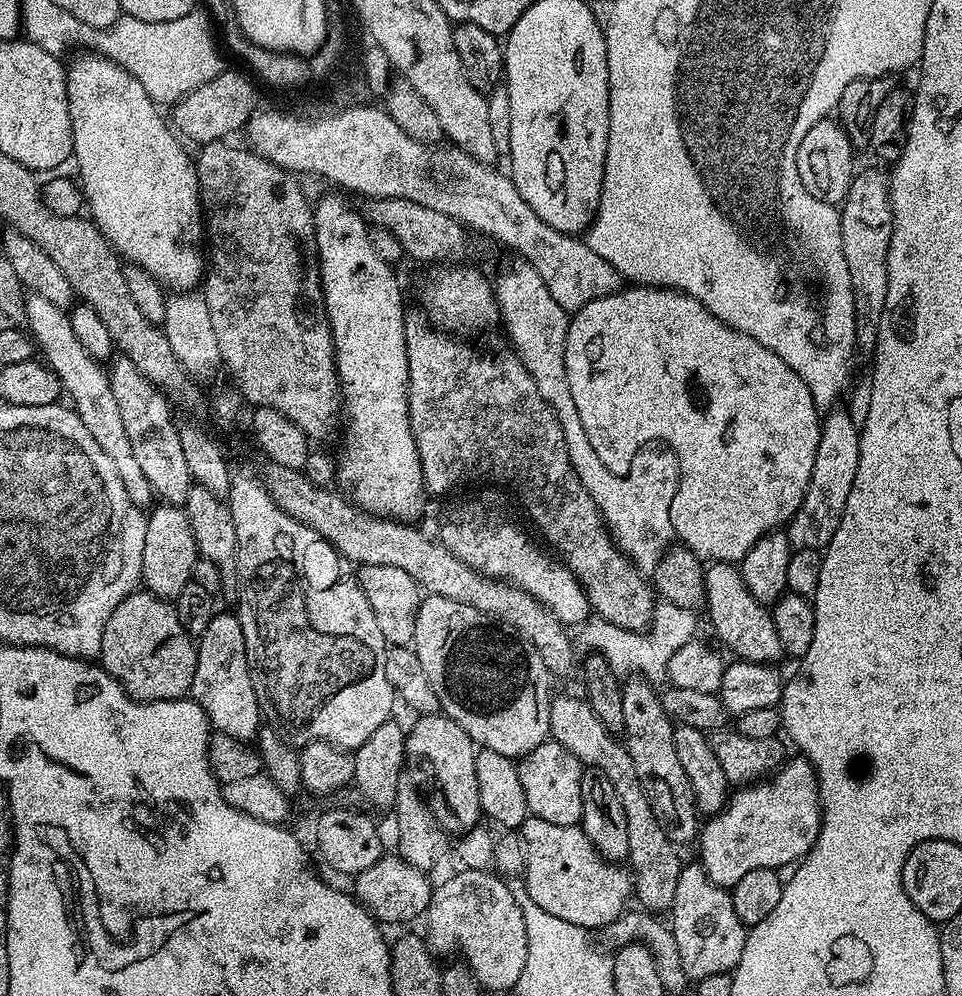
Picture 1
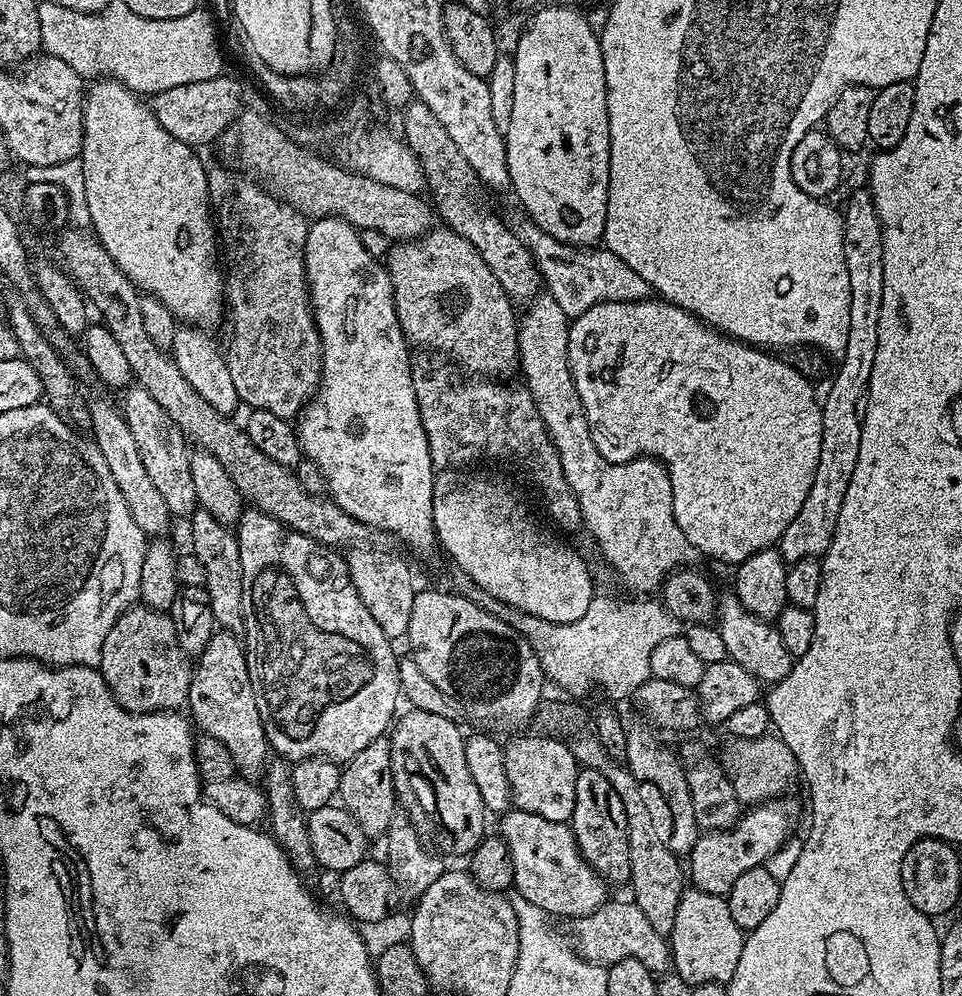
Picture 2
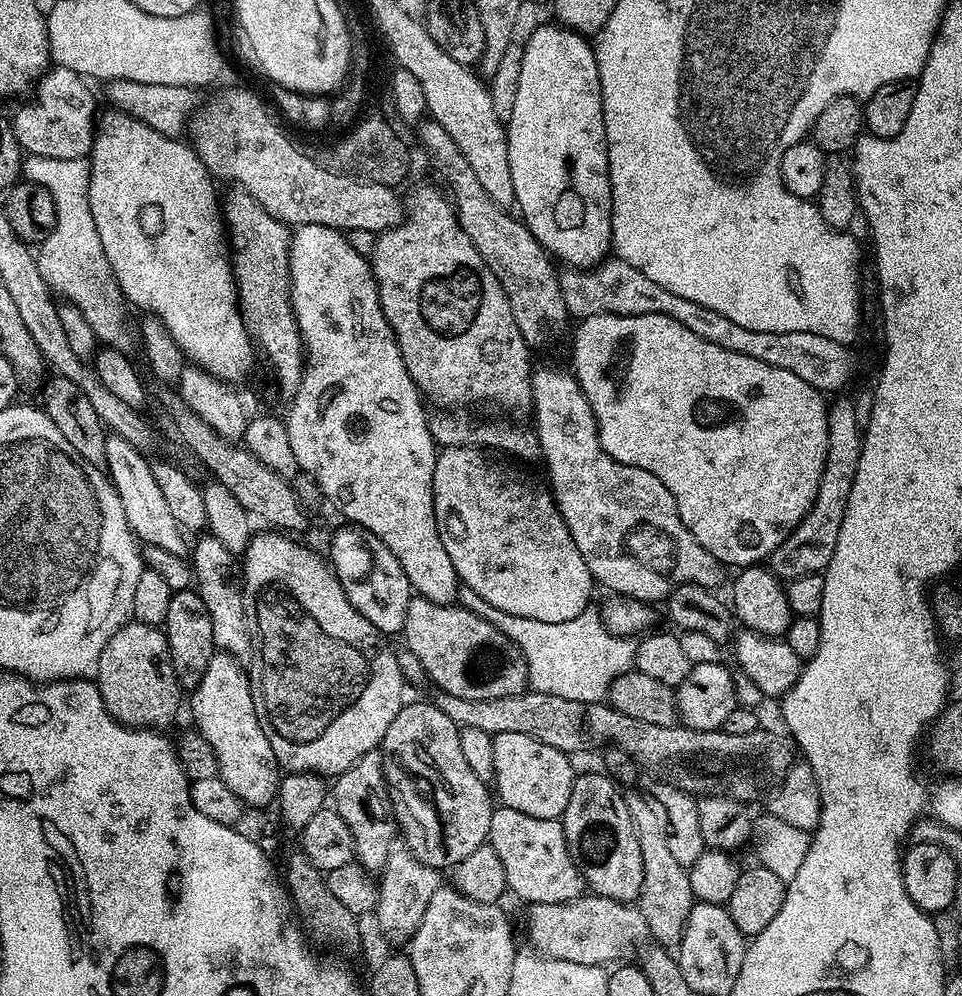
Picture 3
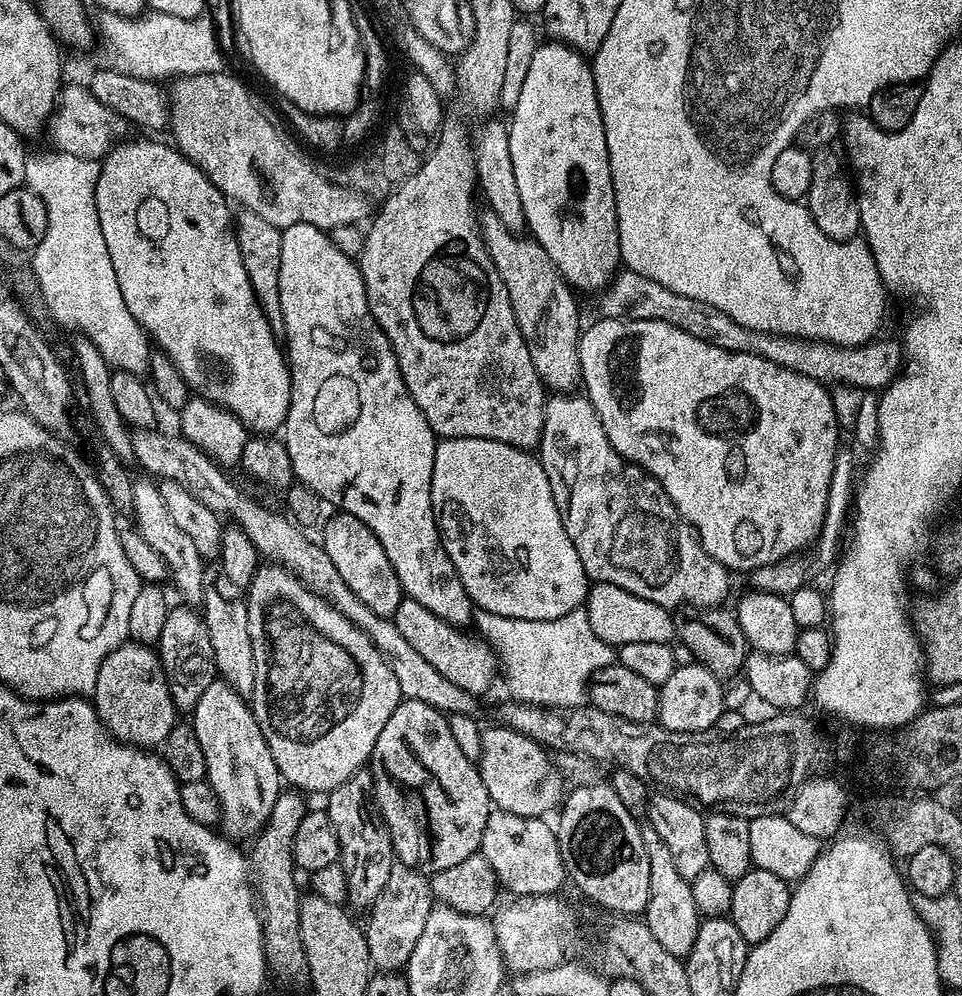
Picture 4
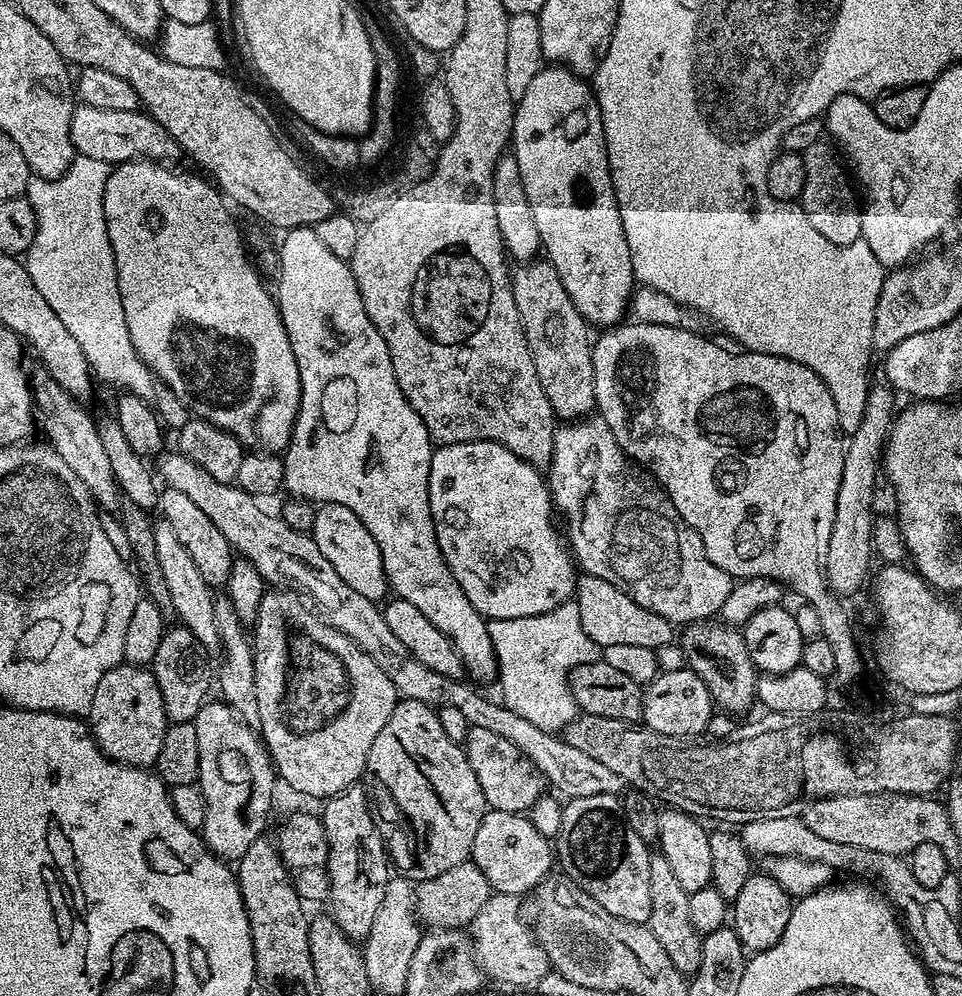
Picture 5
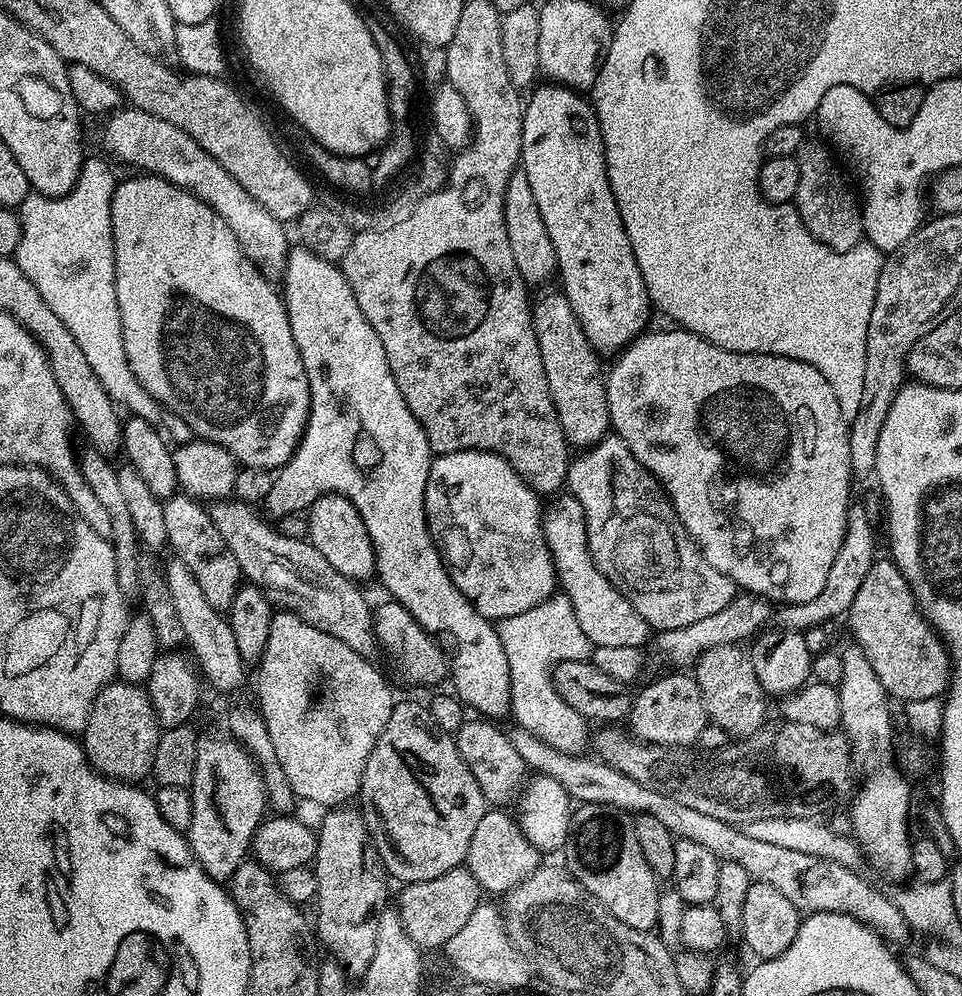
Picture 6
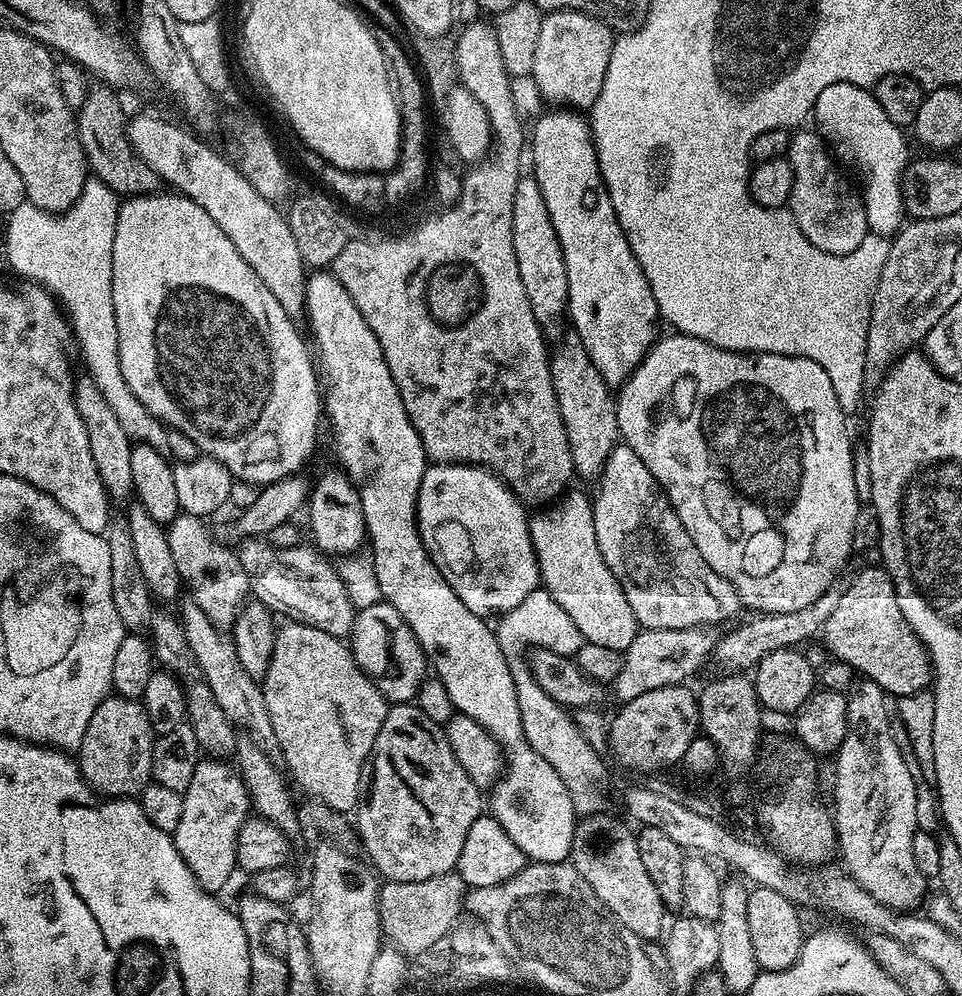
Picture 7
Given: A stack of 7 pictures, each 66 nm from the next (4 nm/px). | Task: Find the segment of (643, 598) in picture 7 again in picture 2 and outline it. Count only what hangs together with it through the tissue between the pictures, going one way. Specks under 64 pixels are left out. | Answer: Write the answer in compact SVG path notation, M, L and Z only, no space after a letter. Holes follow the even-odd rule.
M541 294L527 305L528 308L518 320L519 375L524 375L523 383L534 398L534 406L538 406L538 414L554 442L562 462L562 474L572 487L578 498L580 519L583 527L588 527L600 556L620 575L620 580L636 594L652 594L661 587L664 579L681 566L688 566L692 559L697 559L696 547L682 534L678 522L674 518L672 505L672 487L668 470L655 458L634 458L625 464L615 464L602 454L598 454L598 446L594 446L594 438L590 434L590 426L586 422L586 414L582 406L582 398L578 398L578 390L570 374L568 361L568 329L570 318L562 314L558 302L547 294Z

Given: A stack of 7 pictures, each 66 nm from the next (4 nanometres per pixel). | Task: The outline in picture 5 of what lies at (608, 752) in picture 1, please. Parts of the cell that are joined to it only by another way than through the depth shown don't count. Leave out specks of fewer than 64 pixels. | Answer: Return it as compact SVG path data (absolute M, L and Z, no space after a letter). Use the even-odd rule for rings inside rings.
M653 855L650 862L650 918L648 928L658 938L662 950L666 950L670 962L678 966L685 977L690 978L702 966L702 950L704 941L701 933L697 932L694 922L690 922L690 894L682 890L676 875L670 870L666 858L662 855Z

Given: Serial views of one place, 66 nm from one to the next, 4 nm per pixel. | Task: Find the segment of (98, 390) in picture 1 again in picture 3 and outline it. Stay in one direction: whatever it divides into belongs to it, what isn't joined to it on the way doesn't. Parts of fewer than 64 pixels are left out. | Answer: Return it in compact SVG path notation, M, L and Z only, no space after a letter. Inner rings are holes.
M108 434L106 442L106 460L108 462L107 475L112 481L114 490L122 502L122 510L126 510L126 522L136 534L141 545L159 546L162 550L170 550L170 554L181 558L187 557L190 552L189 541L179 522L174 518L168 503L162 495L162 490L152 473L152 464L145 453L139 452L126 438L115 434Z

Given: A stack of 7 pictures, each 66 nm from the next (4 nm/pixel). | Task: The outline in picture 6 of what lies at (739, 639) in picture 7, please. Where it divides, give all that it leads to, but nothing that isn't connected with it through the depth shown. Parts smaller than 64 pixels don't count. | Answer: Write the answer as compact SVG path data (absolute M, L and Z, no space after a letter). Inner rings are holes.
M853 503L848 510L848 521L842 538L842 546L838 546L838 554L830 566L830 574L826 574L826 586L822 586L818 598L810 598L810 602L777 607L774 612L774 620L780 623L777 625L781 629L807 633L809 630L827 625L827 620L832 620L835 616L843 617L847 613L854 600L854 594L858 592L863 579L870 571L870 566L878 558L876 536L872 533L872 528L874 528L873 521L869 520L863 503Z

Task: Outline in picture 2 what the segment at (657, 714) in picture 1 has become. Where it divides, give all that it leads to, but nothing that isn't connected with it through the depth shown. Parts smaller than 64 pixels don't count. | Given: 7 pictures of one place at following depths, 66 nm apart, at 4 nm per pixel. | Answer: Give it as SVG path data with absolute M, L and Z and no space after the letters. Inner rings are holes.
M634 726L628 728L628 741L626 742L628 759L626 763L640 784L650 814L657 816L656 825L662 842L666 842L666 846L672 852L687 854L692 851L696 840L702 833L694 818L694 802L690 798L690 786L686 782L684 765L677 753L673 749L671 752L655 736L657 733L651 727L648 728L634 728Z

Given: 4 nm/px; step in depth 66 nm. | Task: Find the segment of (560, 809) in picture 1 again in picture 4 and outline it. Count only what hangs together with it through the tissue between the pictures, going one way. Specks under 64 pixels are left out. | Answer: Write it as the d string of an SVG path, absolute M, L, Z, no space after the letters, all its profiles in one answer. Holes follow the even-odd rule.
M499 722L493 725L482 731L482 754L478 761L480 777L493 805L499 811L519 816L544 818L549 815L547 812L555 813L566 795L565 775L557 768L557 761L547 748L526 734Z

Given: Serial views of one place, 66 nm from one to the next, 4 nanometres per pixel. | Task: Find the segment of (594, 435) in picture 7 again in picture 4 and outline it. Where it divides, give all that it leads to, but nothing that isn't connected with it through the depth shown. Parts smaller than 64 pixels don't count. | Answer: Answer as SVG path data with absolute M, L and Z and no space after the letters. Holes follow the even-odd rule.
M487 210L478 216L480 236L486 250L510 294L510 306L514 306L514 318L522 338L530 350L530 362L538 370L538 378L545 389L556 394L572 394L581 387L580 377L580 308L576 305L577 293L563 274L554 266L554 258L542 250L531 235L506 230L502 218Z

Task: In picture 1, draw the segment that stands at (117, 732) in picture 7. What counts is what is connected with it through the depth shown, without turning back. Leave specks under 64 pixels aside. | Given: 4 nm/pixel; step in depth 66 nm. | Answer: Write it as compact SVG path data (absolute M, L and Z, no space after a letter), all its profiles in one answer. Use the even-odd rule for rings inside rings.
M147 590L131 592L118 606L102 630L98 663L122 686L131 700L158 702L183 700L192 691L196 644L184 622L178 618L175 603Z

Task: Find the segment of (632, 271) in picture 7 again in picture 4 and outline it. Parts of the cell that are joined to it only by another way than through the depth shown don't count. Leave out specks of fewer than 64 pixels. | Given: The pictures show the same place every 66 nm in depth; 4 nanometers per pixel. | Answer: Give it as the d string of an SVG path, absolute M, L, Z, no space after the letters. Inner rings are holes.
M559 42L541 43L534 50L534 59L530 62L530 71L526 74L526 82L518 97L518 106L510 113L508 124L508 141L510 142L510 159L514 162L514 179L518 182L518 195L522 197L522 210L527 231L533 240L539 242L542 250L554 258L554 266L563 274L573 289L602 290L621 271L620 239L618 238L618 218L616 217L616 199L614 198L614 182L610 178L610 158L606 150L606 130L600 113L600 103L596 93L596 74L592 65L581 53Z

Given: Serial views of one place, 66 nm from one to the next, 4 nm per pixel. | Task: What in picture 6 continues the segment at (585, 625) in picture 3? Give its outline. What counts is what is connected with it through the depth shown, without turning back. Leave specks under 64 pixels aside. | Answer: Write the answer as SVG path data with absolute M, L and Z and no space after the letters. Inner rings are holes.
M553 594L538 602L538 606L530 606L530 610L522 610L522 614L514 614L499 621L496 624L496 634L502 638L502 650L506 650L506 663L510 666L511 719L516 719L514 721L519 727L552 746L554 750L564 751L568 755L581 755L588 744L588 740L580 737L580 724L585 718L559 697L552 681L552 670L556 664L570 662L571 659L586 660L592 654L593 644L578 624L569 598L565 594Z

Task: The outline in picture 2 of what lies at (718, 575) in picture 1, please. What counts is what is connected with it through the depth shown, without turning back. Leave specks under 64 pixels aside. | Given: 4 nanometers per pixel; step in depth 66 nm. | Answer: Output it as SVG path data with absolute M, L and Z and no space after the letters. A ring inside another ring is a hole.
M735 591L721 595L718 600L718 625L720 624L720 640L724 643L727 659L738 662L742 670L750 670L757 680L765 685L777 684L786 674L790 674L794 658L790 650L782 642L782 634L778 634L775 623L760 620L737 598Z

